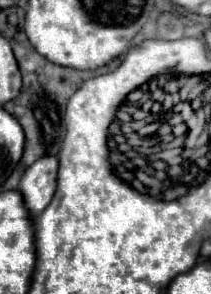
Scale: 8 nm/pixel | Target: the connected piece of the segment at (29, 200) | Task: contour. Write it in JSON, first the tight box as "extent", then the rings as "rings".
{"extent":[17,155,59,219],"rings":[[[47,155],[35,161],[21,177],[21,183],[17,189],[23,195],[23,203],[29,213],[29,219],[35,219],[49,205],[57,185],[55,183],[57,167],[59,167],[59,161]]]}

